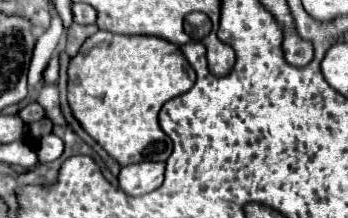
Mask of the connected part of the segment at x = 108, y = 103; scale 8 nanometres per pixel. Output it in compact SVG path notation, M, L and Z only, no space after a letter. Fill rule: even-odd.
M98 31L90 39L86 39L78 55L70 59L68 77L68 103L74 117L78 119L82 129L120 163L120 167L140 161L166 161L170 157L172 145L158 125L158 111L168 99L186 93L196 81L194 69L182 57L178 45L172 45L160 37L126 37Z

